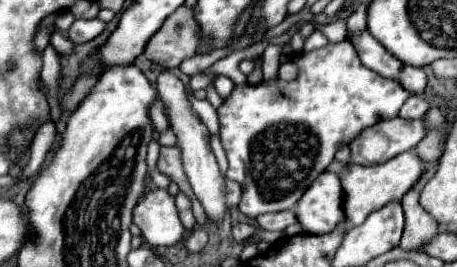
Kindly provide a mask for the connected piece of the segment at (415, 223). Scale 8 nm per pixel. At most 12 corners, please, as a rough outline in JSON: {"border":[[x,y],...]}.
{"border":[[433,166],[405,194],[405,232],[399,246],[421,250],[439,232],[437,222],[419,204],[419,192]]}

